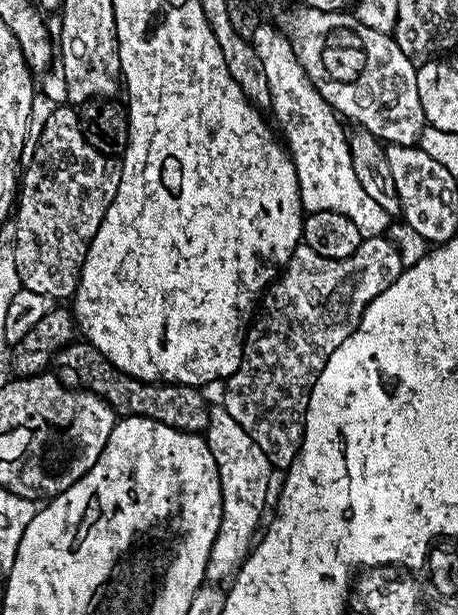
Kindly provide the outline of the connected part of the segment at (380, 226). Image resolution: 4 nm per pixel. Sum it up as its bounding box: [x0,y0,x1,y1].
[251,23,390,238]

